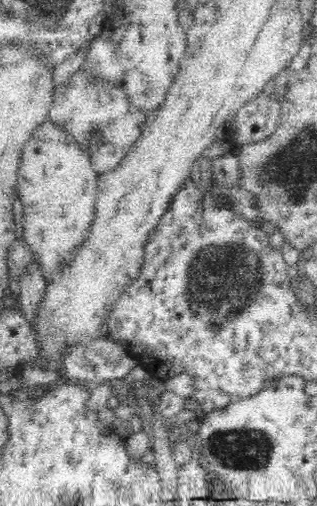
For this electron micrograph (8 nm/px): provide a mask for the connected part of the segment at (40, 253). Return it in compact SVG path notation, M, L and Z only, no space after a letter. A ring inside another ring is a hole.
M51 119L39 125L31 141L25 145L18 171L19 201L24 207L22 235L31 247L33 259L43 263L45 277L58 268L63 260L67 260L70 251L85 237L93 219L93 207L97 197L97 175L98 173L91 169L89 157L83 153L77 139L71 137L62 125L53 123Z

